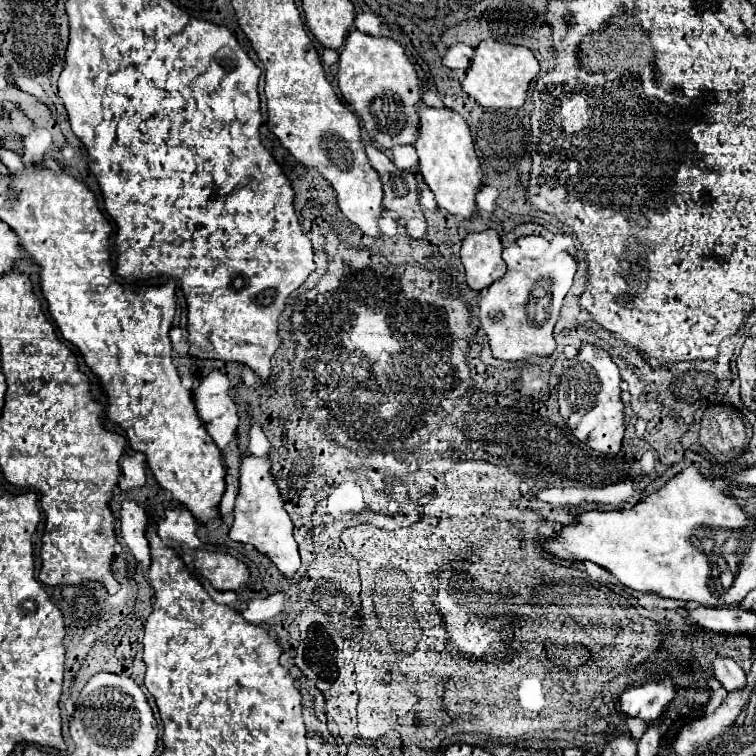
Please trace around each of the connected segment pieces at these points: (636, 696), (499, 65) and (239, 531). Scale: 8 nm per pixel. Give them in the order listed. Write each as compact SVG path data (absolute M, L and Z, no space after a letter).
M670 674L660 680L646 682L638 688L628 688L620 696L620 710L630 718L640 718L646 726L656 722L664 708L674 698L674 680Z
M486 40L486 42L480 42L480 46L476 48L476 56L472 60L472 66L466 72L466 80L462 82L462 88L484 108L490 108L490 110L520 108L526 102L526 92L538 72L540 72L540 64L534 58L532 50L524 46Z
M246 452L240 460L240 490L234 504L234 524L230 528L230 538L234 542L250 544L260 554L268 556L274 564L278 564L278 570L292 578L294 572L300 568L300 556L298 546L292 536L292 520L288 512L284 510L280 490L276 486L274 476L270 474L270 456L254 456Z

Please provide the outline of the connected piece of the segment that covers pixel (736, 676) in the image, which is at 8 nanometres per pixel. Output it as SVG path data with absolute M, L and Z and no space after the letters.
M716 656L712 662L712 672L714 678L728 690L736 690L736 688L744 688L746 684L746 674L744 670L728 656Z

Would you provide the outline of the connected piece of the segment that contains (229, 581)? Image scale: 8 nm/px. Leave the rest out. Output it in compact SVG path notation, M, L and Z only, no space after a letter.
M204 550L194 560L194 566L216 590L238 590L250 578L248 568L240 560L222 552Z

